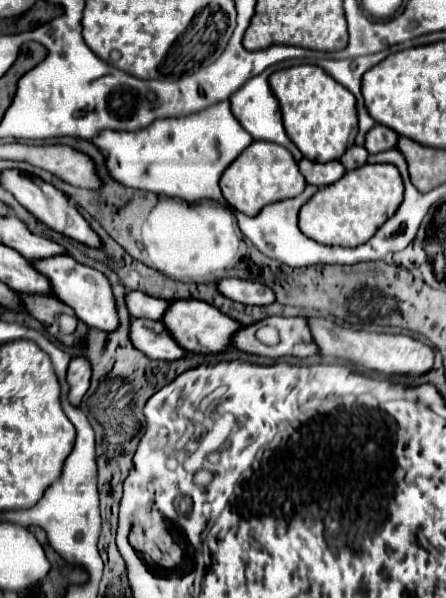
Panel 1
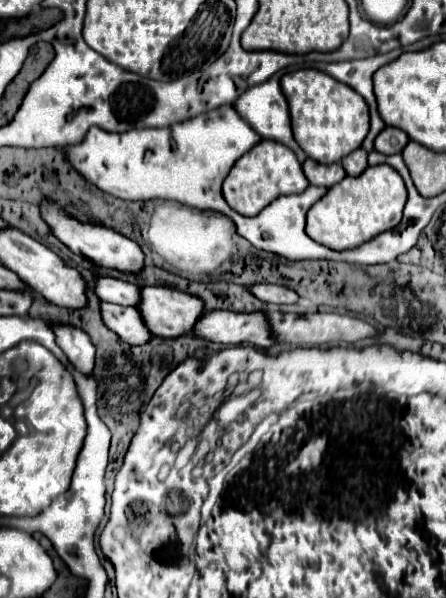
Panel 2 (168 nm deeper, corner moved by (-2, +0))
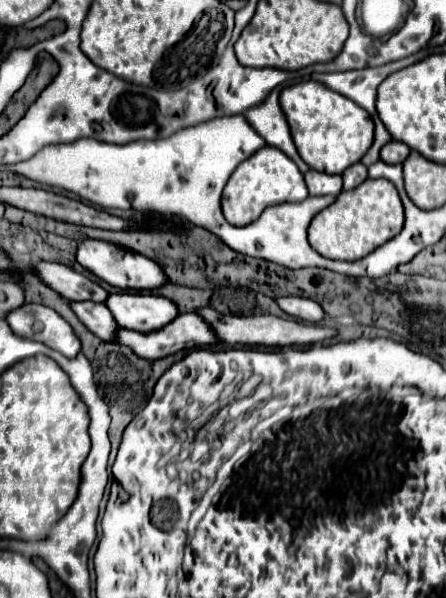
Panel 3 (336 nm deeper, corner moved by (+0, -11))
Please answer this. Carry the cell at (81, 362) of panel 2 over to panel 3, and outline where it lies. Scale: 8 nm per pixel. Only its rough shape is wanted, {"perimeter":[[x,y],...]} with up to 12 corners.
{"perimeter":[[26,303],[6,321],[18,337],[68,359],[82,351],[72,327],[50,307]]}

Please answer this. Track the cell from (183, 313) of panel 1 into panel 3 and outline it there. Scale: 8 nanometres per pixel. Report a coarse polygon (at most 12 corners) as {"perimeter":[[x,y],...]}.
{"perimeter":[[114,293],[106,307],[120,327],[158,331],[180,315],[160,295]]}

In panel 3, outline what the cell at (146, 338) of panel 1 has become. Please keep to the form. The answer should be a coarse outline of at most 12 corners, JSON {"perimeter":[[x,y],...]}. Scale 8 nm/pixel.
{"perimeter":[[72,303],[78,319],[102,341],[114,343],[118,323],[104,303]]}

